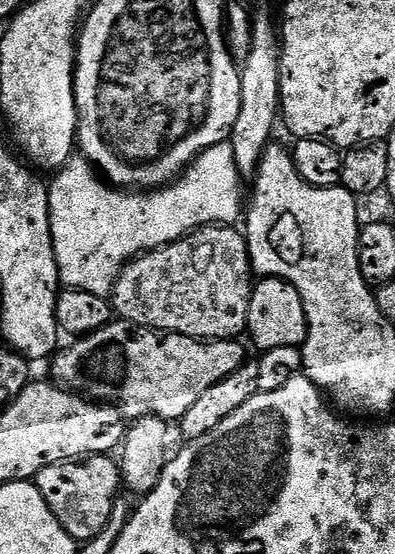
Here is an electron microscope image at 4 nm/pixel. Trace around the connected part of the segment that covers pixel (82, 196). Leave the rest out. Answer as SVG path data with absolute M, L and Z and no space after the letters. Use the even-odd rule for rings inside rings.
M228 142L204 150L174 183L147 191L145 194L135 194L133 191L119 190L111 186L85 158L70 159L63 168L57 169L55 176L58 177L52 182L49 181L48 187L50 225L59 281L66 288L79 288L97 296L109 297L123 268L143 252L155 252L165 244L189 236L197 228L237 225L244 216L244 178L238 173L236 154L232 154L232 146Z

